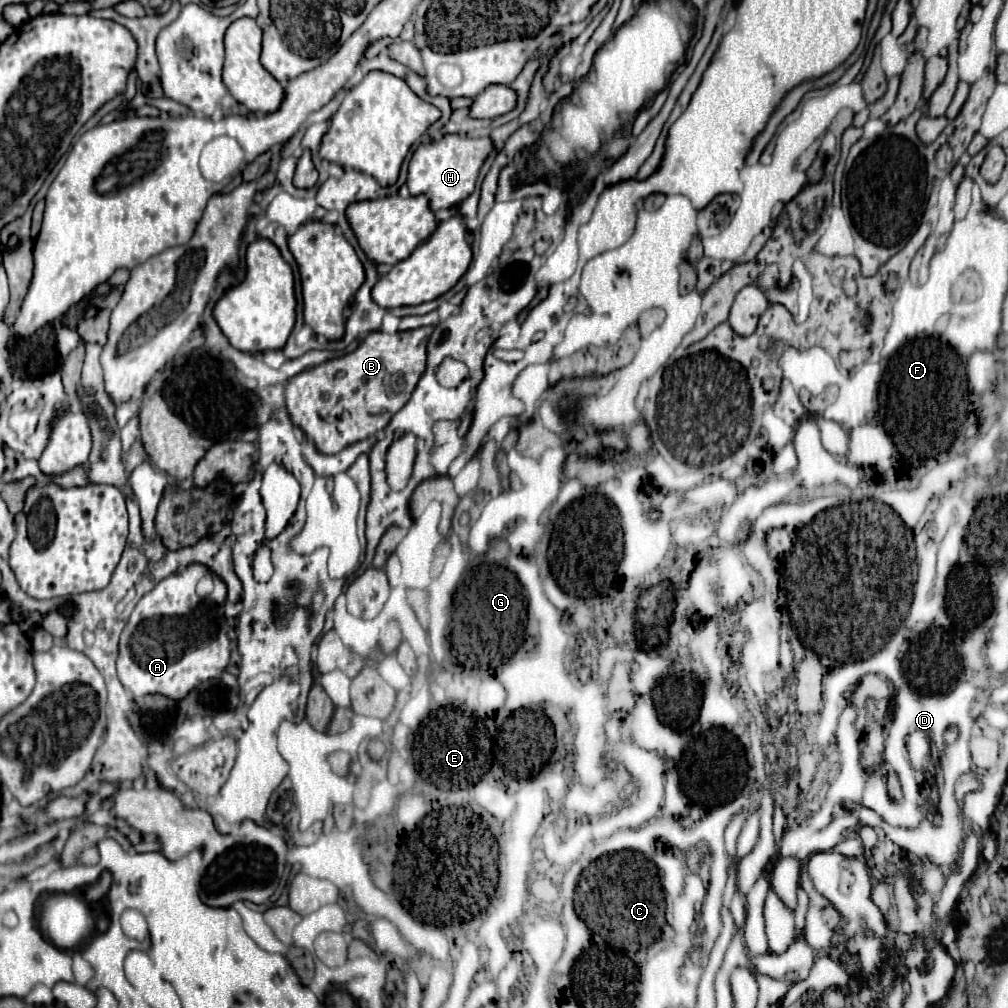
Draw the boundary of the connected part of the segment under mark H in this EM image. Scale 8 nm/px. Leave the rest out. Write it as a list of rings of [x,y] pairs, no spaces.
[[[445,134],[439,142],[423,142],[413,152],[405,184],[411,194],[425,194],[429,198],[431,210],[453,208],[473,192],[481,164],[491,150],[493,142],[489,136],[469,138],[459,134]]]

